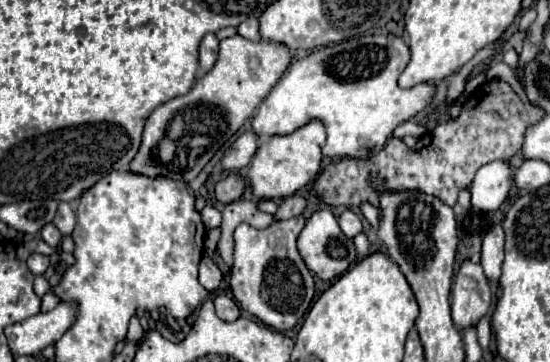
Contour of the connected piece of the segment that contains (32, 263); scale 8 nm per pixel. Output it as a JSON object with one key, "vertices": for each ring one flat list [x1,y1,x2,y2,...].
{"vertices":[[31,254,27,258,27,266,29,270,35,274,35,276,43,276,45,270,49,268,49,258,47,256,41,256,41,254]]}

